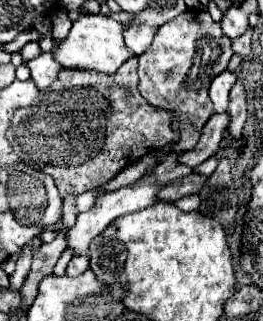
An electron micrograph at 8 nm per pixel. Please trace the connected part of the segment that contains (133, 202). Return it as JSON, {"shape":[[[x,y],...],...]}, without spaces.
{"shape":[[[168,153],[154,169],[152,173],[146,173],[142,175],[136,183],[132,185],[126,185],[126,187],[120,187],[116,191],[110,191],[110,193],[104,193],[96,205],[86,211],[86,213],[80,213],[74,227],[68,231],[68,247],[74,249],[76,255],[86,255],[88,253],[88,245],[92,243],[94,237],[98,237],[114,219],[126,215],[126,213],[132,213],[132,211],[140,211],[140,209],[146,209],[146,207],[152,207],[156,201],[158,201],[158,193],[170,183],[170,181],[176,181],[176,179],[182,179],[186,175],[192,173],[192,167],[186,167],[178,161],[182,153]]]}

